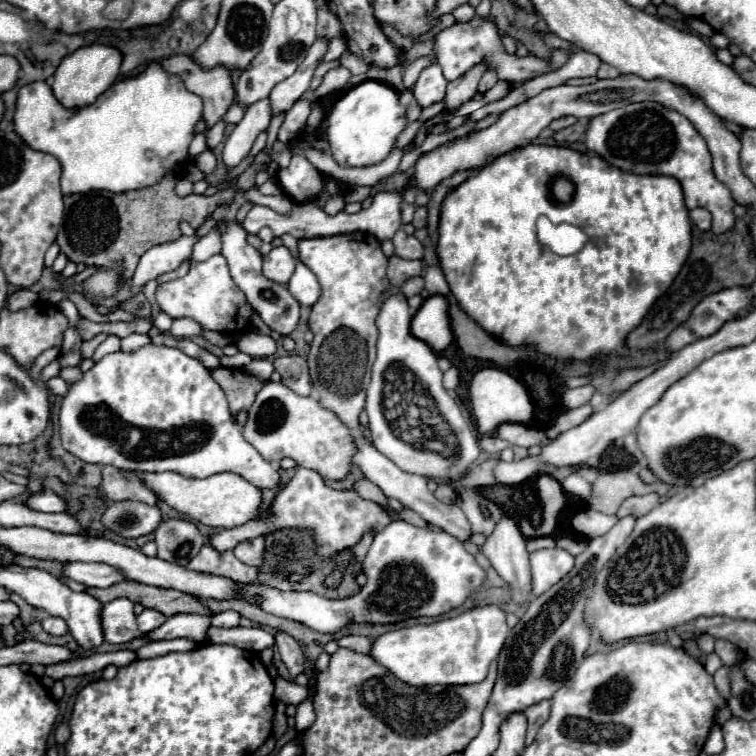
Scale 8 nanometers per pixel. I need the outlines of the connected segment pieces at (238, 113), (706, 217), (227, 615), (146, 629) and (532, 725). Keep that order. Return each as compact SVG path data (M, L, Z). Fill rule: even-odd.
M232 105L228 111L226 111L226 115L222 117L222 121L226 123L226 125L236 125L240 119L242 119L242 115L244 115L244 111L246 109L242 109L242 105Z
M702 207L692 209L692 211L690 211L690 219L692 219L692 223L694 223L700 231L708 231L708 229L710 229L712 217L710 217L710 213L708 213L706 209L702 209Z
M225 611L216 613L214 617L212 617L212 625L214 627L222 627L222 628L232 628L237 627L240 624L240 615L235 611Z
M144 609L142 615L137 616L138 629L144 635L150 633L150 631L154 631L154 629L158 629L164 621L166 621L166 617L154 609Z
M540 701L540 703L532 705L532 707L528 707L526 711L522 711L522 715L526 715L526 719L528 719L528 743L526 743L526 747L528 747L528 745L532 745L540 725L548 721L550 701Z

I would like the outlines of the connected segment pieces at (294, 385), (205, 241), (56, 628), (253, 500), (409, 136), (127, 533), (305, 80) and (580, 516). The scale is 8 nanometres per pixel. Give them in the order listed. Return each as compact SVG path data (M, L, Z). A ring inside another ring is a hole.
M286 355L274 359L276 371L282 375L282 383L292 389L294 393L308 397L312 393L310 375L308 375L308 363L300 355Z
M218 227L210 229L208 235L204 235L196 245L194 245L194 253L192 259L194 261L206 261L208 257L212 257L214 253L222 251L222 239L220 239L220 231Z
M46 615L42 619L42 627L44 631L48 631L50 635L66 635L68 633L68 625L62 617L52 617L52 615Z
M164 471L164 473L138 473L140 483L150 489L160 501L170 505L172 509L190 515L192 521L204 523L210 527L238 527L244 525L246 521L254 519L258 515L258 507L262 503L262 491L236 473L216 473L214 477L208 479L186 479L178 477L176 473Z
M414 121L414 123L410 123L400 135L398 135L398 139L396 139L396 143L394 143L394 149L400 149L400 147L404 147L404 145L408 145L414 137L416 137L416 131L418 131L418 127L420 127L422 123L418 123L418 121Z
M108 501L108 511L104 513L102 523L106 529L112 529L126 539L136 539L152 533L160 525L160 509L142 505L138 501Z
M316 39L316 43L310 47L310 53L306 55L304 63L298 67L298 71L288 77L286 81L278 83L272 93L270 93L270 107L272 107L272 115L280 115L292 109L292 105L308 91L310 87L310 79L314 69L318 67L318 63L322 61L322 55L326 53L326 41Z
M588 507L588 509L572 515L570 525L578 535L594 539L594 537L600 537L600 535L608 533L616 525L616 521L618 521L616 515L604 515L604 513Z

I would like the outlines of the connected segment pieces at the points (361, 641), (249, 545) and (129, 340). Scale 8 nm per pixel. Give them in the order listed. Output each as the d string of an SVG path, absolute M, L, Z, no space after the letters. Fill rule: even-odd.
M348 635L348 637L342 637L338 639L338 645L340 647L346 647L346 649L352 649L356 653L370 653L370 639L368 637L354 637L354 635Z
M258 537L254 541L246 541L246 543L238 545L234 549L234 555L242 563L246 563L246 565L252 565L252 567L262 569L264 561L266 561L266 557L264 557L266 555L266 541L264 541L264 537Z
M128 335L128 337L122 339L122 351L126 351L126 353L136 351L136 349L148 345L148 343L150 343L148 335Z

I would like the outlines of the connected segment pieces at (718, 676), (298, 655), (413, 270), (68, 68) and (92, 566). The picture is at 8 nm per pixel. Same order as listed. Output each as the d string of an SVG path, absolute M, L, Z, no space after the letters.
M720 667L720 669L714 673L714 685L716 685L718 693L720 693L724 699L730 697L730 681L728 681L728 677L726 677L728 671L730 671L730 667Z
M278 631L274 639L276 639L276 647L278 647L278 651L280 651L282 661L286 663L286 667L288 667L288 671L290 671L290 679L288 679L288 681L294 683L296 677L302 673L302 663L304 663L302 649L300 649L298 641L296 641L292 635L284 633L284 631Z
M398 255L390 257L388 279L392 285L402 285L402 281L416 277L420 273L422 273L422 261L410 261L410 259L402 259Z
M90 45L74 51L72 55L64 57L58 65L54 79L52 79L52 91L54 97L66 107L66 109L82 109L92 105L118 77L120 73L122 55L114 47L106 45Z
M66 563L62 567L62 575L86 587L110 587L124 579L118 569L102 563Z

